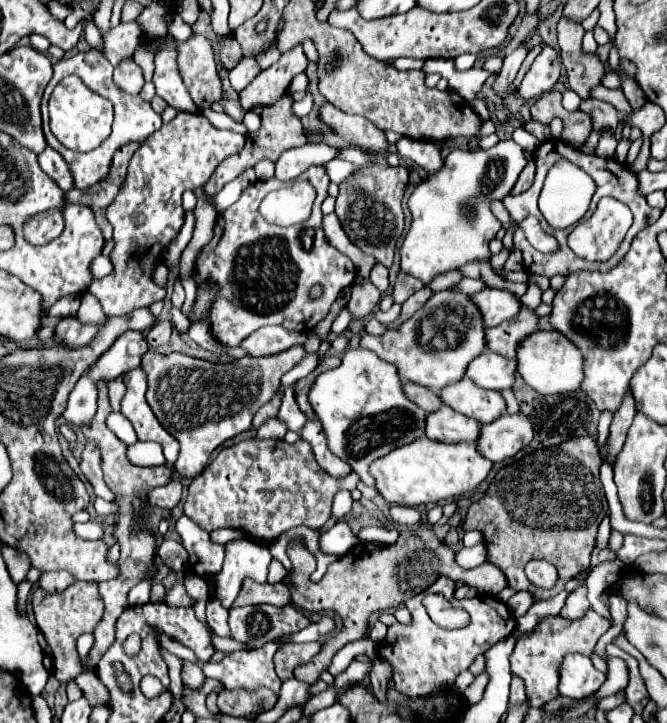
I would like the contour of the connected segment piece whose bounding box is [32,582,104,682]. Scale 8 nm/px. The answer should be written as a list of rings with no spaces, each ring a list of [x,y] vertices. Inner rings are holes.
[[[74,582],[64,592],[50,594],[42,588],[36,588],[32,596],[32,608],[38,622],[38,628],[42,630],[54,658],[54,676],[60,682],[70,682],[78,674],[82,674],[80,656],[76,652],[76,638],[84,632],[94,632],[94,626],[100,622],[104,612],[104,602],[98,594],[96,582]]]

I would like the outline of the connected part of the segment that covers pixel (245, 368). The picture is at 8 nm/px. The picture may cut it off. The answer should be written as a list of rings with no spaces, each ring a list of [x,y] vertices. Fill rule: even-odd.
[[[294,346],[274,356],[244,356],[232,362],[208,362],[186,354],[160,354],[150,348],[142,358],[148,374],[146,400],[162,426],[180,442],[180,454],[174,470],[180,478],[198,476],[208,464],[210,454],[226,440],[250,430],[256,410],[276,394],[280,378],[306,358],[304,346]],[[160,388],[160,396],[158,396]]]

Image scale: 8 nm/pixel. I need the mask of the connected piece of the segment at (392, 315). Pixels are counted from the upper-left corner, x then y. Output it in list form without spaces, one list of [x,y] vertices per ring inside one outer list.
[[[396,303],[393,304],[393,306],[388,311],[381,311],[380,309],[376,310],[374,312],[374,317],[376,320],[378,320],[383,325],[388,325],[392,323],[401,312],[401,305],[398,305]]]

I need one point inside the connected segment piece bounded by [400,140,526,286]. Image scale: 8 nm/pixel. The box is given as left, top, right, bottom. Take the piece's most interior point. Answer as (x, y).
(452, 223)

